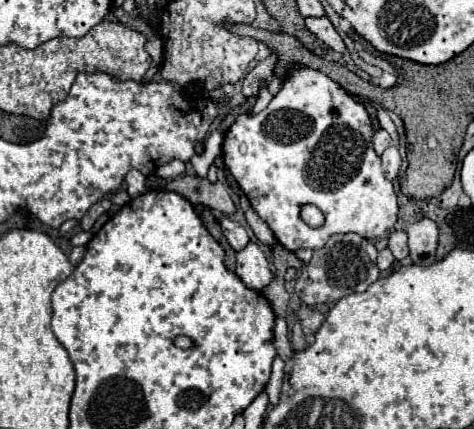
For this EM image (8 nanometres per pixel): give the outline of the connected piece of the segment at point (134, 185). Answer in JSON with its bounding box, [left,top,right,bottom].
[125,169,145,197]

